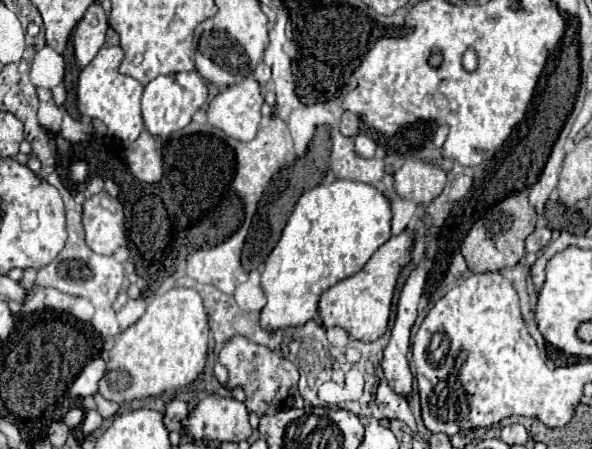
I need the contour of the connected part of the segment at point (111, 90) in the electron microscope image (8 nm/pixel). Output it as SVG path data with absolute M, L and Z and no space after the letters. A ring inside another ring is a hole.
M102 46L96 58L80 70L76 94L78 94L78 112L82 116L102 120L108 126L108 136L114 136L124 146L128 146L144 130L144 122L140 114L140 98L142 98L144 86L138 80L130 76L122 76L118 72L122 58L124 58L124 52L120 46Z

